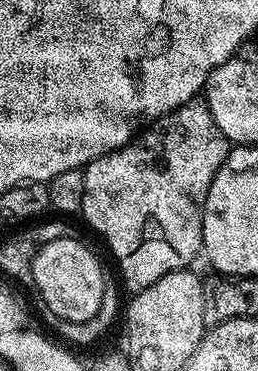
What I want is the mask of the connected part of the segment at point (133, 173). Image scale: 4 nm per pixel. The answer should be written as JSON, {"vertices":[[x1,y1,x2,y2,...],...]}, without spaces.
{"vertices":[[195,99,176,107,171,113,164,114,157,121,150,122,134,140,128,142,124,147,106,153,102,157,97,157,95,161,85,166,84,203,80,214,81,220,86,220,106,240,111,255,118,260,119,270,117,269,117,272,120,274,121,284,123,286,126,284,130,288,129,292,131,294,144,291,144,287,152,287,152,283,156,283,156,279,164,279,164,275,168,275,172,271,193,266,195,264,193,261,200,257,203,252,202,212,208,195,208,187,212,187,212,179,216,175,216,171,220,171,220,167,224,163,226,156,229,155,231,148,231,142,226,140,226,137,220,131,220,127,216,127,216,119,212,119,212,111,206,106,205,100]]}

